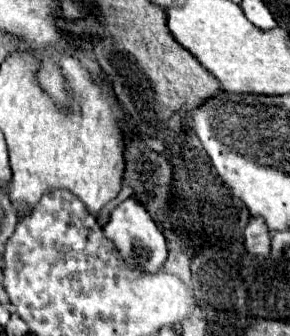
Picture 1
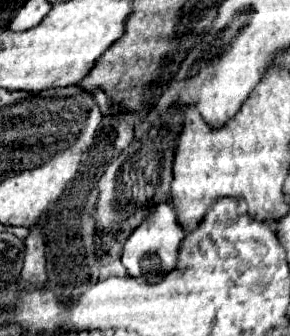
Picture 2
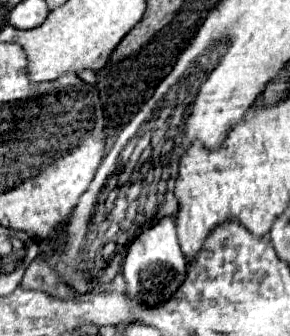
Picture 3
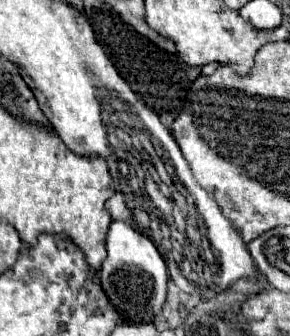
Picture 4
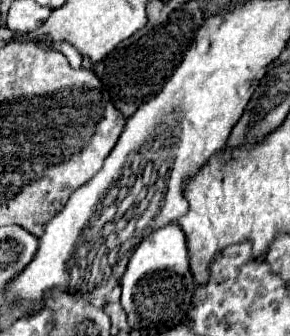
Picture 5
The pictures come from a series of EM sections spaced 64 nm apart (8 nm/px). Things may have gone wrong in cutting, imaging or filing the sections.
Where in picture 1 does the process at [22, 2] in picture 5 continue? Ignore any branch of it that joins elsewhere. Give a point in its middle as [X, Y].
[255, 12]

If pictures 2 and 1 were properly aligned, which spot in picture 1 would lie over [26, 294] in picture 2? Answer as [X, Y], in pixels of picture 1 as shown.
[263, 294]

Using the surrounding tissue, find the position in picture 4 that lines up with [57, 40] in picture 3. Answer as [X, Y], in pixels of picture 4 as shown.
[232, 40]

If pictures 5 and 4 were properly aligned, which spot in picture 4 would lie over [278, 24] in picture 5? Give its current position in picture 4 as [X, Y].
[11, 24]

